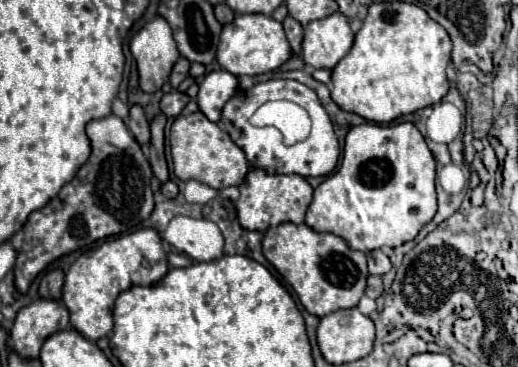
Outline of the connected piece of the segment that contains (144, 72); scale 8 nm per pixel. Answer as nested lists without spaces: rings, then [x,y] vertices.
[[[155,17],[133,37],[131,53],[137,61],[139,87],[143,93],[159,91],[179,59],[177,45],[163,17]]]

